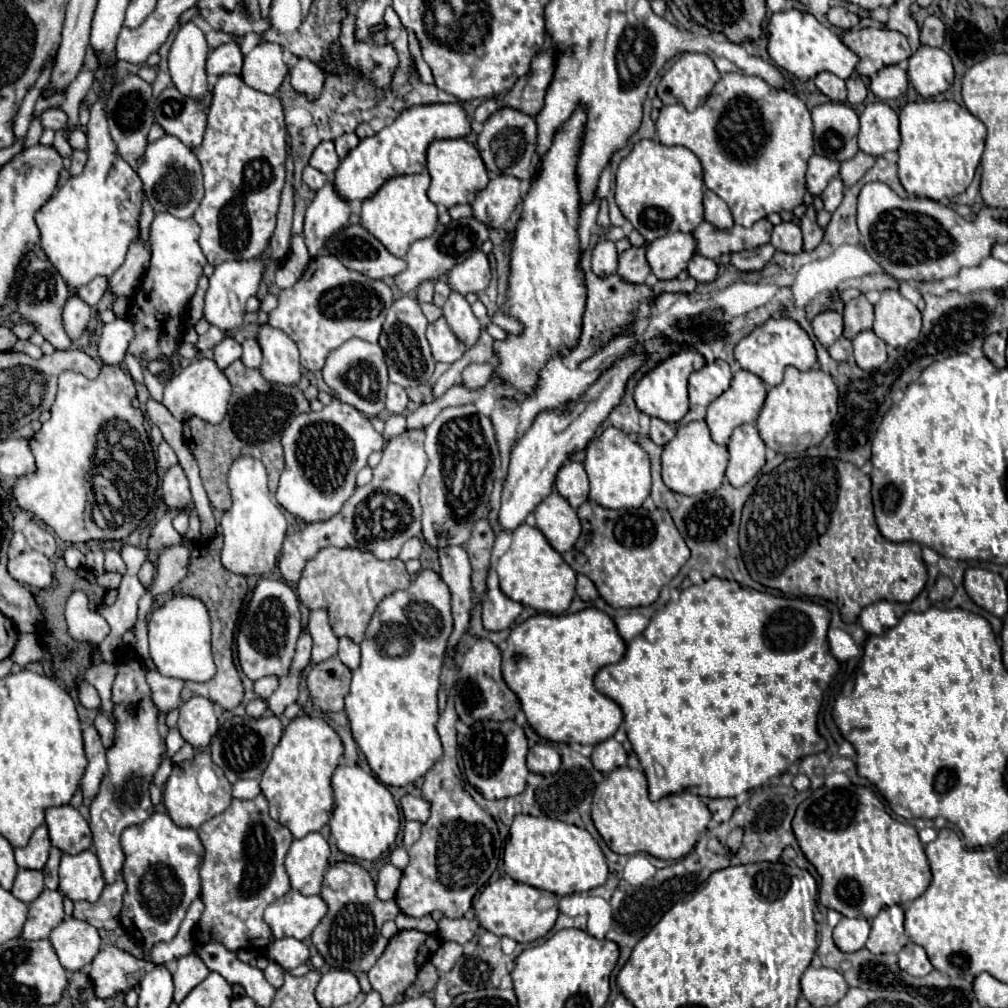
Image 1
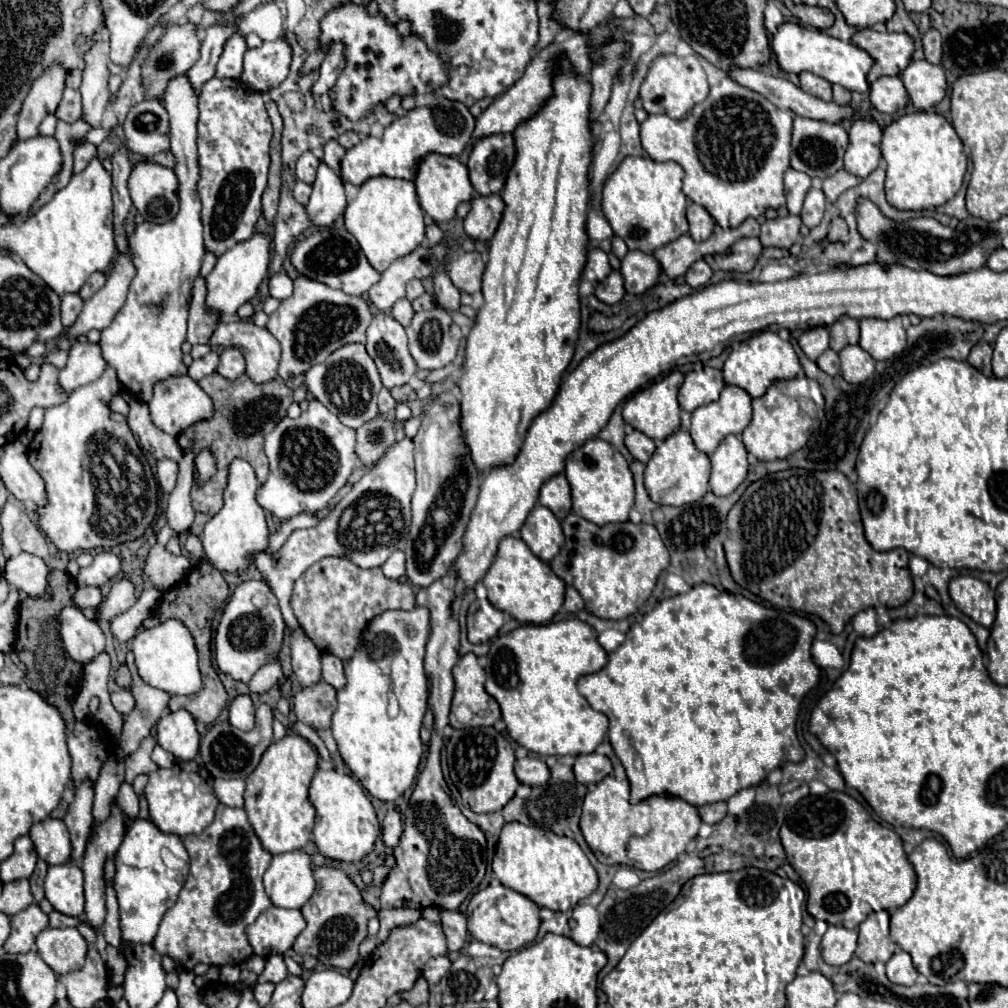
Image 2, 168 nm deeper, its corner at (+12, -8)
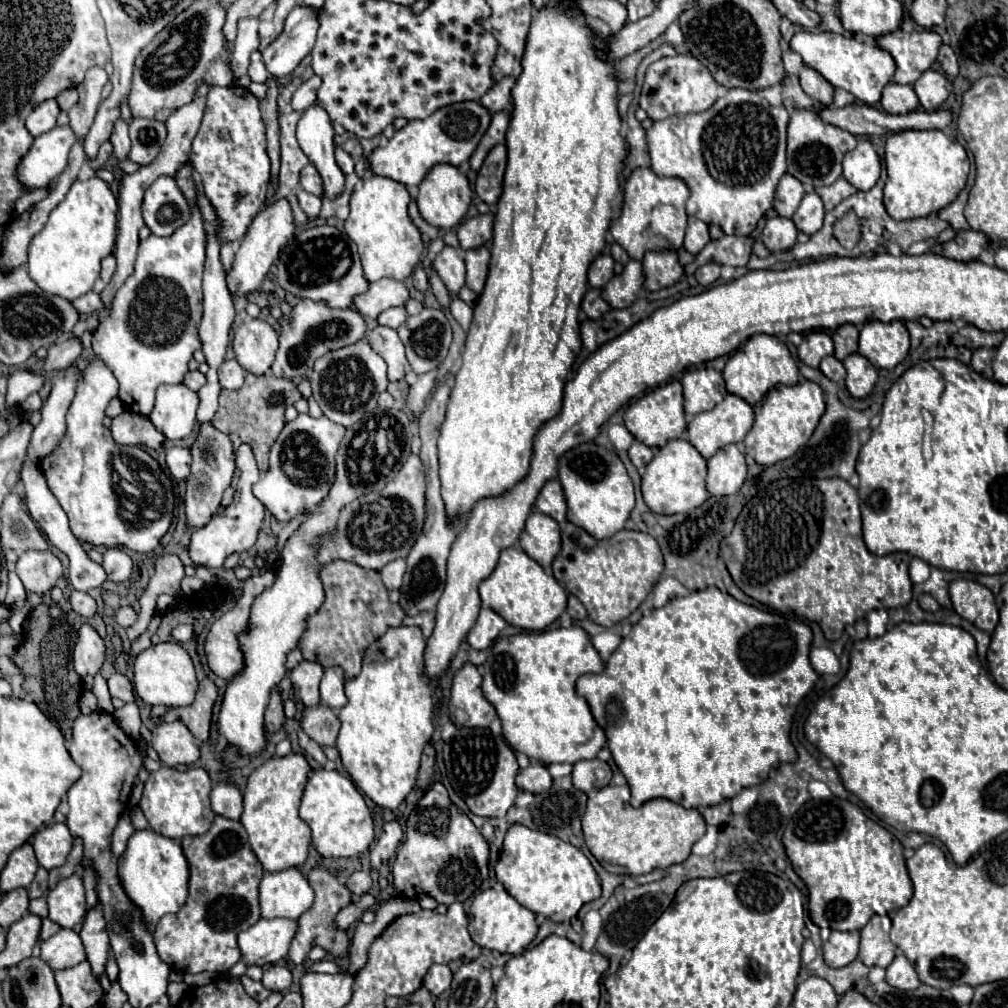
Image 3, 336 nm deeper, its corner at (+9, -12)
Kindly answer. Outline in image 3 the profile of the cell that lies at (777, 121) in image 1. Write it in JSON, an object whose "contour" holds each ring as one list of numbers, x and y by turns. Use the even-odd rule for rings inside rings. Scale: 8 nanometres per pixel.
{"contour":[[731,88,723,98,719,98,709,110,699,112,699,114,685,114,685,116,669,116,665,120,659,120,653,124,651,130,647,130,647,144,649,144,649,154,651,154,651,168,657,176,673,176,681,178,689,186,689,200,687,200,687,214,697,216,699,220,707,224,717,224,725,234,735,234,735,236,747,236,755,224,763,218,763,214,773,206,773,194,779,178,787,172,785,164,785,144,787,144,787,122,789,122,789,112,783,106,775,106,775,116,773,116,773,106,759,96,755,90,745,90,745,88]]}

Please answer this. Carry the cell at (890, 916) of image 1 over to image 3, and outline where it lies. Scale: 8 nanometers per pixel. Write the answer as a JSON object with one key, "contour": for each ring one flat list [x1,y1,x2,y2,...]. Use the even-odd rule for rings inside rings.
{"contour":[[875,914,860,931,859,960,865,966,887,968,895,958,895,944,889,940,891,919]]}

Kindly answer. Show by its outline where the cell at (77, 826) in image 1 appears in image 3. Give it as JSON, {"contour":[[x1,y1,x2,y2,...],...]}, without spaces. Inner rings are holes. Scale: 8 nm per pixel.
{"contour":[[51,824,33,836,33,848,39,864,45,870,53,870,65,864,65,858,73,848,73,836,65,824]]}

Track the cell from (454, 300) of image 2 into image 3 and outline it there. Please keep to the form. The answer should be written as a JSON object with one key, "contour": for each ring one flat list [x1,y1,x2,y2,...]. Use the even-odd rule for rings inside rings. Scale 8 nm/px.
{"contour":[[445,246,437,258,433,260,433,266,437,270,437,274,441,276,441,280,445,282,447,290,457,294,459,288,465,284,465,262,463,262,463,254,457,248]]}

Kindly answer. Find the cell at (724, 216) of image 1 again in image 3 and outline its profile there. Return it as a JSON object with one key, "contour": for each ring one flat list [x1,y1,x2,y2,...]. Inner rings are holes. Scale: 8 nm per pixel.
{"contour":[[689,216,683,248,685,248,687,252,691,252,693,256,697,256,709,240,711,240,711,236,709,236,709,226,707,226,705,222,701,222,699,218]]}

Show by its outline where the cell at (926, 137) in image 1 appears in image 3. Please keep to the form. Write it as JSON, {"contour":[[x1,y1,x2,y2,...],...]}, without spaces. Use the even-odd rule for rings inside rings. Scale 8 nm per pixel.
{"contour":[[903,130,891,134,885,142,885,198,883,204,891,218,911,220,939,212,955,200,965,188,969,160,965,148,955,136,943,130]]}

